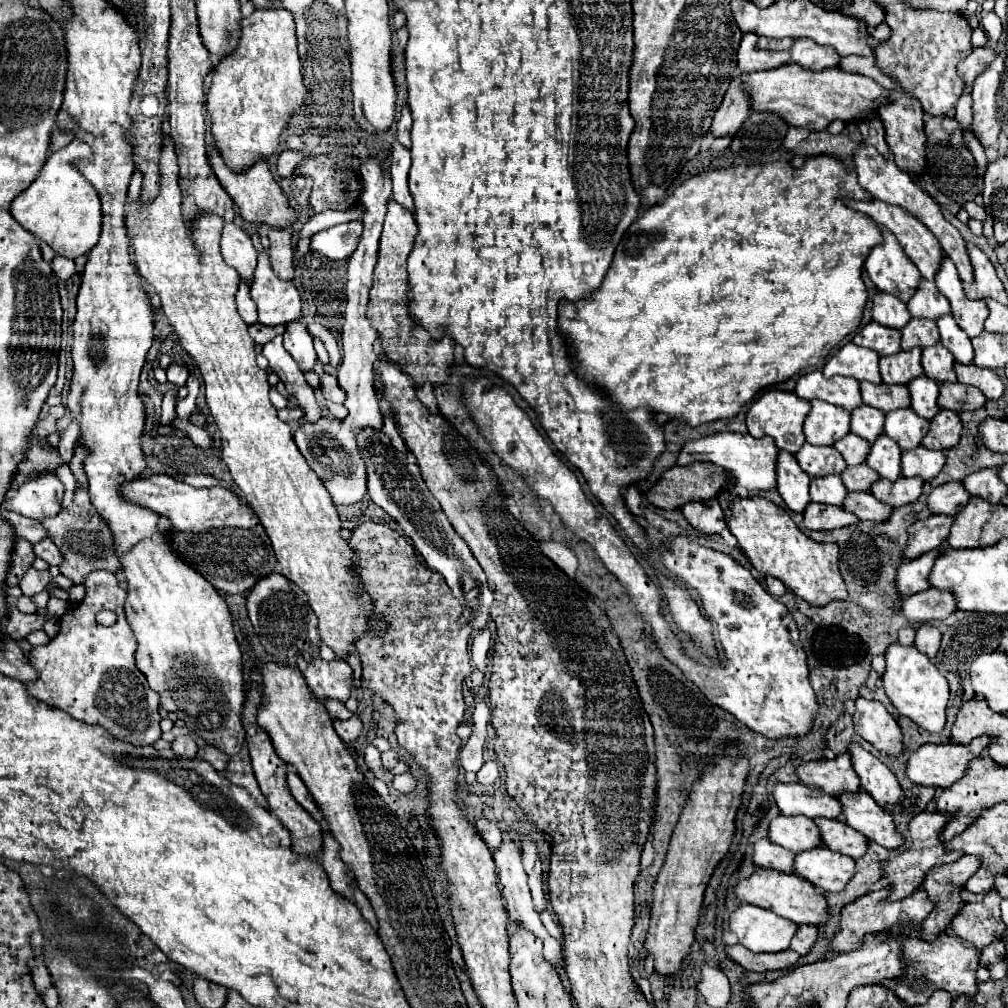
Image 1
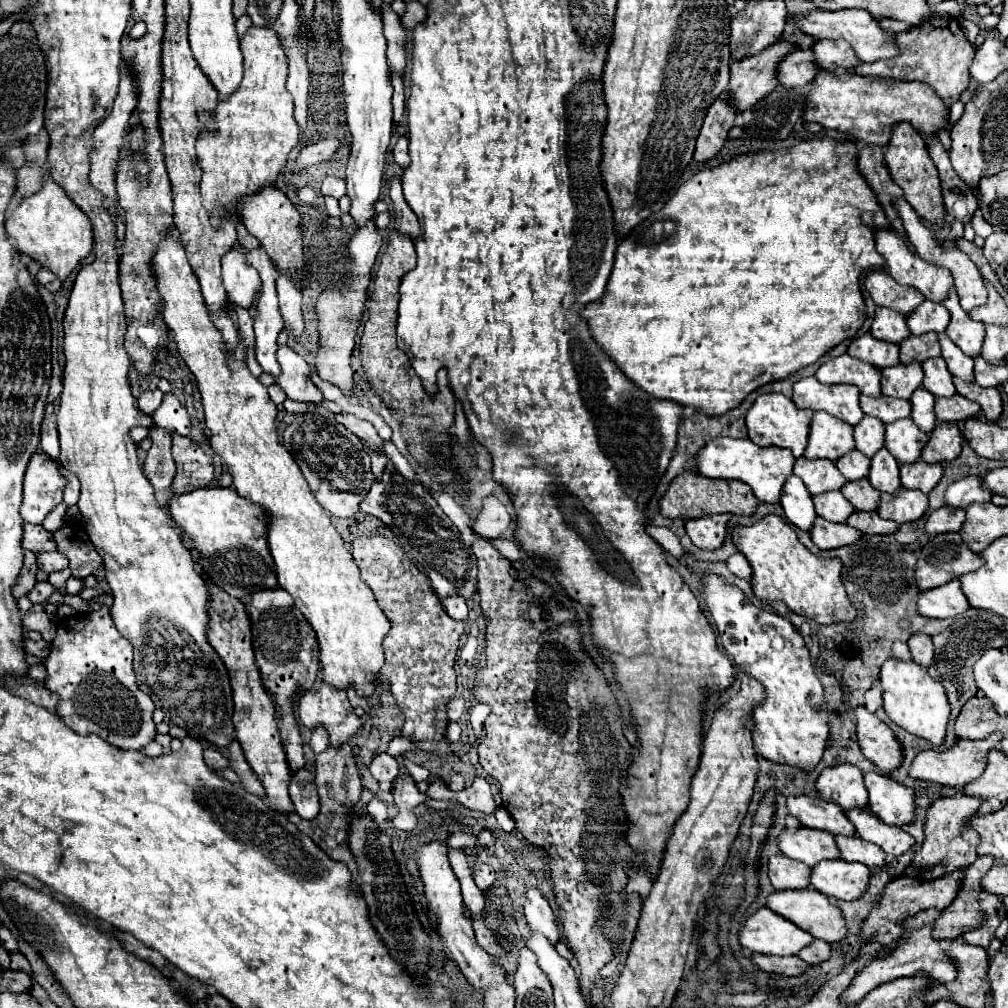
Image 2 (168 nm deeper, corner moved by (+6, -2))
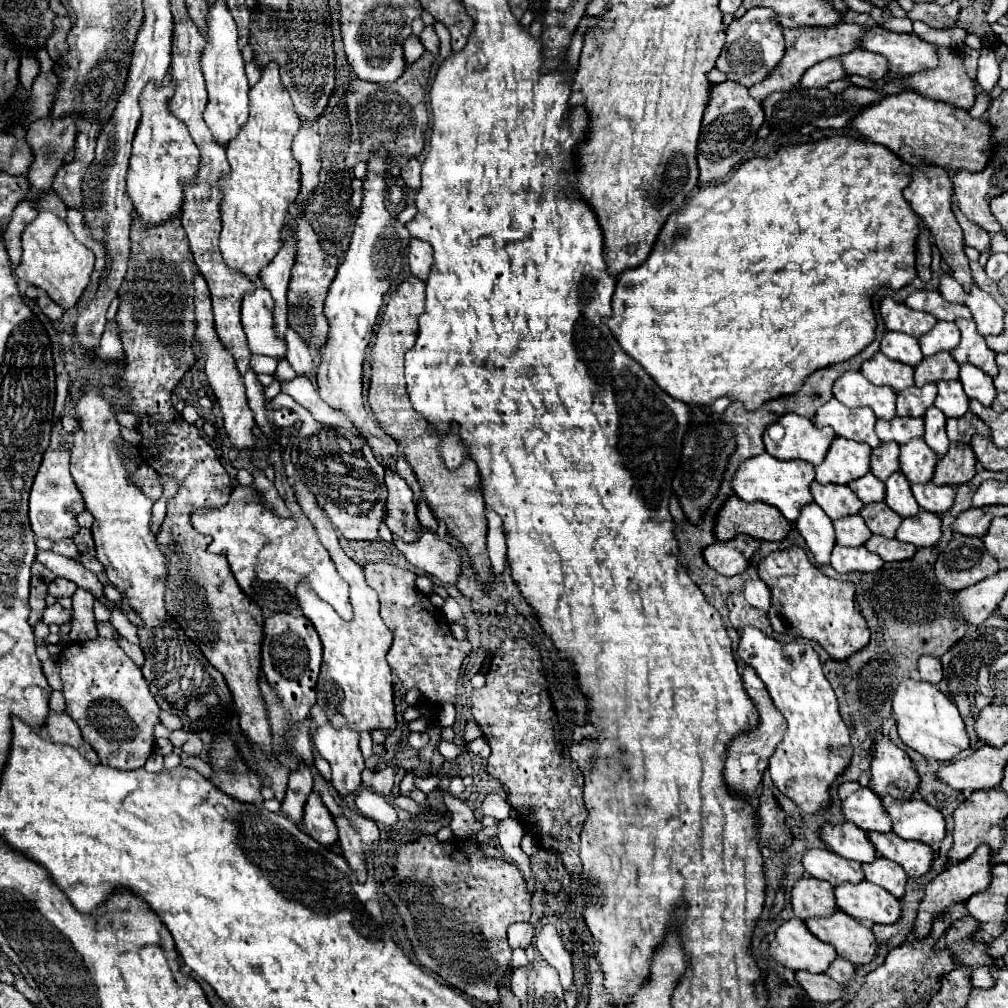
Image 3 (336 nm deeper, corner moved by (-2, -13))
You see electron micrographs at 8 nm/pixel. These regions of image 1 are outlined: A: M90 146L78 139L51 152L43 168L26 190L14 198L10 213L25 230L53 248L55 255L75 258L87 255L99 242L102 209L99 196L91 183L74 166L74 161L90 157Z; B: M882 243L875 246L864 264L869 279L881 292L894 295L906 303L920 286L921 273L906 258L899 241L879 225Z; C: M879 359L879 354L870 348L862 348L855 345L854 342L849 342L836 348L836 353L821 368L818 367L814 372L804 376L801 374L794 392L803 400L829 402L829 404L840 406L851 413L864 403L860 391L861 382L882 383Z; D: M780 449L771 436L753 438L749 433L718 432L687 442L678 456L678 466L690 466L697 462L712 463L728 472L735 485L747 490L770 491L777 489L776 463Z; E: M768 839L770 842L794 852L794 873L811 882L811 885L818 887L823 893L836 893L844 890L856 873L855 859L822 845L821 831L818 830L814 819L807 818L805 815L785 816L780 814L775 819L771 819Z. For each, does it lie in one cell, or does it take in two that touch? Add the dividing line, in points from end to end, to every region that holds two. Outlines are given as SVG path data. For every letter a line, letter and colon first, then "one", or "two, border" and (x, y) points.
A: one
B: one
C: two, border (821, 368), (821, 372), (826, 377), (844, 375), (853, 377), (859, 383)
D: one
E: two, border (822, 845), (803, 850), (795, 855)

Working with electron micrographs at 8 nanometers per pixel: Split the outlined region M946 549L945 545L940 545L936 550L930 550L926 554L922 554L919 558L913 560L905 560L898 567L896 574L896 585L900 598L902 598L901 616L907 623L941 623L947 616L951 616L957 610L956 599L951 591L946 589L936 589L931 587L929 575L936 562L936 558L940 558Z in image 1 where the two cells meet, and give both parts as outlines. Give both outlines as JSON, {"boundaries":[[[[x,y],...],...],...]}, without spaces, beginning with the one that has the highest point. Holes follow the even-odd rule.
{"boundaries":[[[[940,545],[936,550],[930,550],[930,552],[922,554],[919,558],[913,558],[913,560],[905,560],[899,565],[896,574],[896,585],[900,598],[905,599],[931,587],[929,575],[936,558],[940,558],[945,549],[945,545]]],[[[929,587],[902,599],[901,616],[907,623],[941,623],[957,610],[956,599],[951,591]]]]}

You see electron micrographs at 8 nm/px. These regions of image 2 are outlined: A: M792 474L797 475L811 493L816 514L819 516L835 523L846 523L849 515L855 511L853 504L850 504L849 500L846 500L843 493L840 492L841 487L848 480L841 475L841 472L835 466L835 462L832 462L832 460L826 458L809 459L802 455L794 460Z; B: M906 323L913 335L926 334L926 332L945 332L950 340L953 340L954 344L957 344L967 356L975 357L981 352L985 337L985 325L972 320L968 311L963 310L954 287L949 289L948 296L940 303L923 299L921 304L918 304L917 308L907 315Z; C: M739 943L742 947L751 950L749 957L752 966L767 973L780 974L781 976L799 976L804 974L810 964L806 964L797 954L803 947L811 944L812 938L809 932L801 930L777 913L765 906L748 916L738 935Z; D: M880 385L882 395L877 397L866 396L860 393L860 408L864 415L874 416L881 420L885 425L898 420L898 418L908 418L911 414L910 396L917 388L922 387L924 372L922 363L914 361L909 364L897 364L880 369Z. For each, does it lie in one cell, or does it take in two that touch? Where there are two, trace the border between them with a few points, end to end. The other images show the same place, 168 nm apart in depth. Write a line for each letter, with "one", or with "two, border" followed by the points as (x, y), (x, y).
A: two, border (839, 490), (831, 489), (812, 495)
B: two, border (939, 303), (949, 313), (949, 321), (944, 329), (945, 331)
C: two, border (752, 953), (774, 955), (796, 955)
D: two, border (882, 395), (902, 397), (909, 400)

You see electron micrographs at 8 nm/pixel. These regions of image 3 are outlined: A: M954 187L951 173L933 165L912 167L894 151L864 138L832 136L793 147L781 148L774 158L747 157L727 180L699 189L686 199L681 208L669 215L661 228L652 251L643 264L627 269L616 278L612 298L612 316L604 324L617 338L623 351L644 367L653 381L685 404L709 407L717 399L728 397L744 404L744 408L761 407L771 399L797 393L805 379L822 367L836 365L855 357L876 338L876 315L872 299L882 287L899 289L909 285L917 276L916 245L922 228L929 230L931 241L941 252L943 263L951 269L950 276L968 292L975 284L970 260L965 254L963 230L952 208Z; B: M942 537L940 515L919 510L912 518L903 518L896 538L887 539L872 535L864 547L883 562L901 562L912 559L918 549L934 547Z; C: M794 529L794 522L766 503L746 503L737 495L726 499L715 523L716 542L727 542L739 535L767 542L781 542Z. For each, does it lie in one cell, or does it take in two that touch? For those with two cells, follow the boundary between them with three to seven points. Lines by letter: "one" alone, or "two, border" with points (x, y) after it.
A: two, border (914, 168), (911, 173), (910, 182), (902, 191), (902, 196), (919, 217), (923, 226)
B: two, border (895, 538), (903, 542), (912, 543), (918, 548)
C: one

